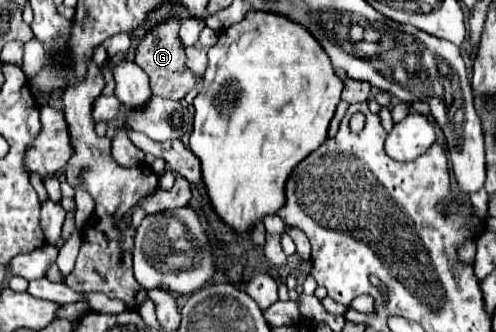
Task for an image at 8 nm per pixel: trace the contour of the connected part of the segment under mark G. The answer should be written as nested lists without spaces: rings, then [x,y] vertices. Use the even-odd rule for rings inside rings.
[[[171,16],[165,22],[157,24],[153,30],[145,34],[145,38],[135,48],[135,62],[147,72],[151,80],[151,90],[155,96],[181,100],[191,88],[197,88],[197,76],[185,66],[185,48],[179,38],[179,16]]]

